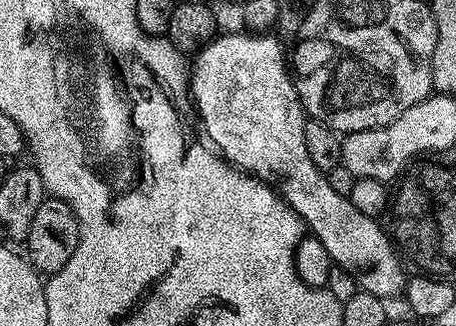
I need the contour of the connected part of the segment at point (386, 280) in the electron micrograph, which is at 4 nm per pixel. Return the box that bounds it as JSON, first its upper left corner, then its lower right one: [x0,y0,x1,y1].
[188,31,408,299]

